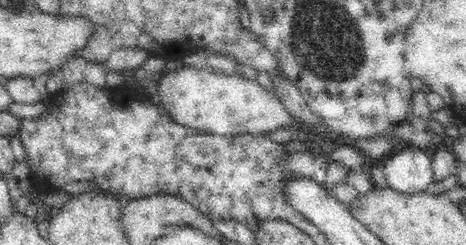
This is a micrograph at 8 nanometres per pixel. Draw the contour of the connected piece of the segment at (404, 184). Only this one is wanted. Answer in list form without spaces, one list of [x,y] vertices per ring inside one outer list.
[[[402,146],[389,154],[382,166],[386,186],[409,195],[425,191],[433,182],[432,158],[425,151]]]

